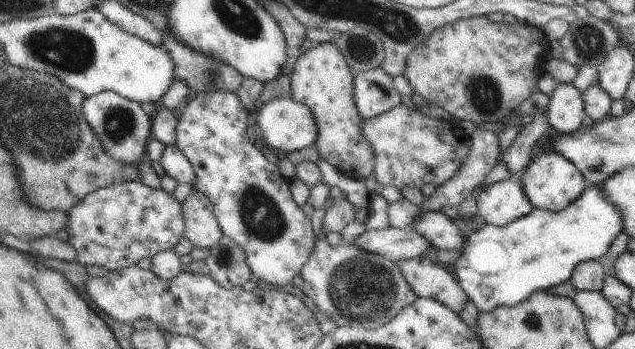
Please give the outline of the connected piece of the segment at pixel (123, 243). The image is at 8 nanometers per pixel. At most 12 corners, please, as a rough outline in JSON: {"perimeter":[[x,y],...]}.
{"perimeter":[[129,181],[69,211],[81,265],[109,271],[174,250],[181,204]]}

